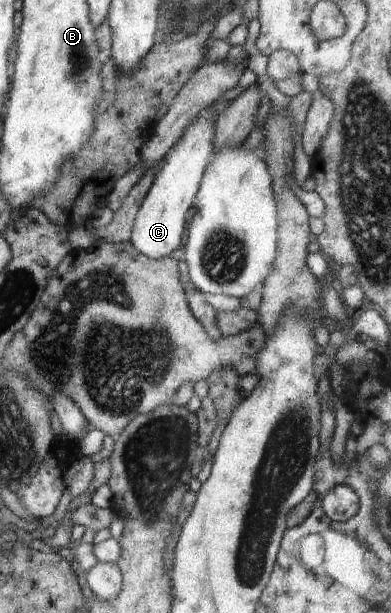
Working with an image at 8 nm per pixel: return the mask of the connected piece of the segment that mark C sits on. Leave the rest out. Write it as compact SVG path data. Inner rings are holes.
M216 102L203 109L197 117L193 117L179 141L171 147L164 158L163 165L155 175L135 216L130 240L139 253L150 258L167 257L183 245L187 227L185 215L194 205L203 174L215 151L213 139L220 110Z

